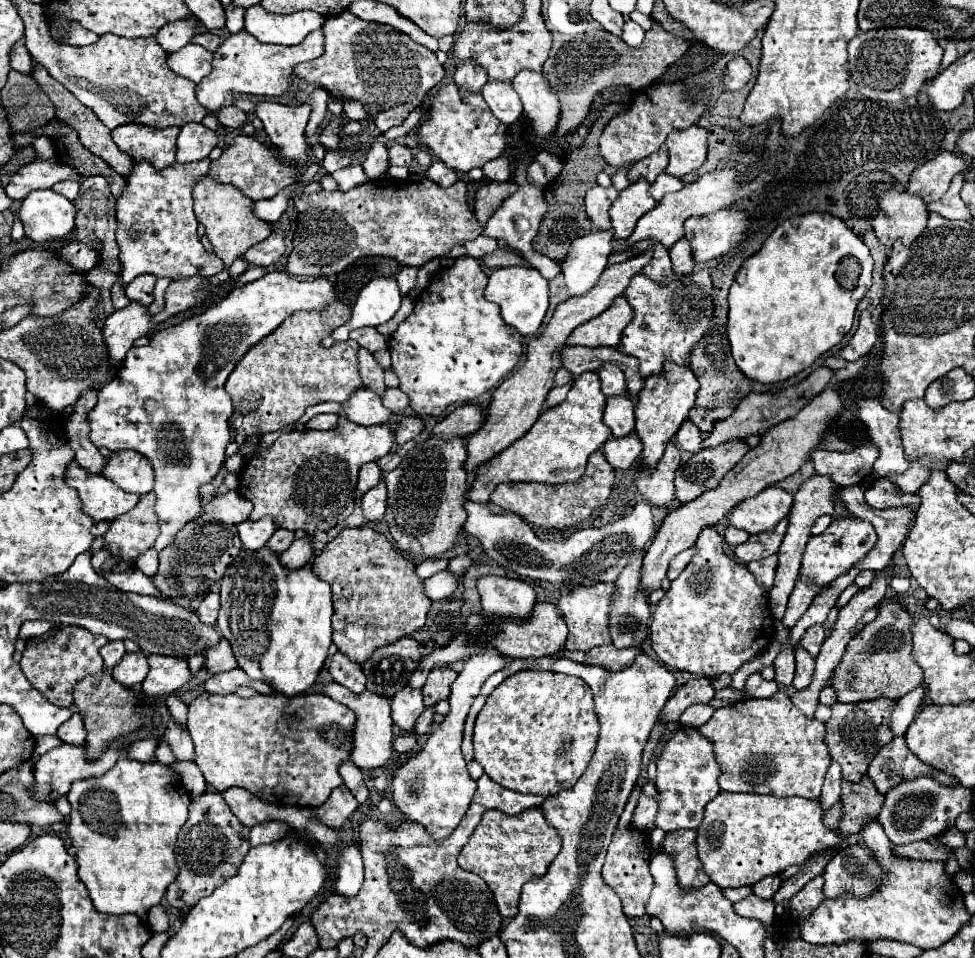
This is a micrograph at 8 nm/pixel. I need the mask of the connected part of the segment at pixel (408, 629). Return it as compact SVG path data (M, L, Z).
M346 527L332 541L326 543L322 553L314 559L312 571L332 585L334 615L332 615L332 641L352 661L364 663L374 649L388 645L400 637L408 637L426 623L426 613L432 601L424 593L424 581L416 575L416 561L398 553L392 543L370 527Z

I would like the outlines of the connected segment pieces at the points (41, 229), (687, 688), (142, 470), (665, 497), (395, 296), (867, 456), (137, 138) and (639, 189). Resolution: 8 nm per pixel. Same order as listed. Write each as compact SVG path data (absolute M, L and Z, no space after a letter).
M52 189L30 191L18 213L26 237L36 243L64 239L74 229L74 215L72 201Z
M698 677L698 679L692 679L688 681L686 685L682 685L664 705L664 709L660 711L660 721L656 725L656 729L652 729L652 737L648 739L648 745L644 747L642 755L642 772L645 773L647 766L654 756L654 750L660 737L664 735L666 727L670 723L678 723L680 721L680 715L694 703L710 703L712 697L714 697L714 687L710 685L708 679L704 677Z
M130 449L114 451L110 457L106 457L102 475L114 481L124 491L136 495L150 493L154 487L154 469L150 461Z
M668 441L664 457L658 461L656 471L638 469L634 477L636 489L656 507L668 507L674 501L674 473L680 465L680 449L674 441Z
M374 277L360 293L352 307L352 319L338 327L332 337L346 341L352 329L378 327L394 317L402 301L398 281L394 277Z
M870 441L860 449L852 449L850 453L824 451L824 449L814 449L810 453L816 473L832 477L832 481L836 481L842 487L860 485L872 473L876 457L878 449Z
M124 125L112 131L112 139L132 159L148 159L156 169L164 169L174 163L178 133L180 127L152 129L146 125Z
M638 179L624 191L620 191L618 199L610 207L610 219L614 227L616 239L628 239L638 223L638 219L656 207L656 201L648 193L650 183Z

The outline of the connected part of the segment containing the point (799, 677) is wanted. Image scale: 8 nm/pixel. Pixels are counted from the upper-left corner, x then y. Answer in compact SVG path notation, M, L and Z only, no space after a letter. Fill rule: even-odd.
M796 647L796 677L792 681L792 687L796 691L806 689L808 681L812 681L812 673L814 673L814 659L806 649Z

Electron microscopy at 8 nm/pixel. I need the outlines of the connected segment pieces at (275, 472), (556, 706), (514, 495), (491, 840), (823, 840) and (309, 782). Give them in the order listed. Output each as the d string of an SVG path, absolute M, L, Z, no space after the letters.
M340 415L336 429L330 431L288 431L282 433L276 443L262 455L248 459L240 471L240 487L238 491L254 503L254 511L250 519L260 519L264 515L274 517L276 527L290 529L290 531L330 531L336 523L344 521L352 509L356 499L356 481L360 465L368 461L376 461L388 455L394 447L394 435L390 425L374 425L374 427L360 427Z
M520 671L512 677L508 677L504 683L500 683L492 695L486 699L486 705L482 707L482 711L476 717L476 727L474 727L474 759L484 767L486 775L500 783L502 787L510 789L510 791L518 791L518 793L540 793L540 795L556 795L562 789L570 789L580 775L584 773L588 761L592 759L594 747L598 741L598 717L594 711L594 701L592 701L592 693L588 689L588 685L584 681L580 681L578 677L570 677L570 675L562 675L562 673L548 673L548 671Z
M598 449L596 453L590 455L588 465L586 465L586 473L576 483L562 483L562 485L500 483L492 491L490 503L520 515L524 521L528 521L530 525L536 525L540 529L564 531L564 529L574 527L574 525L582 523L584 519L588 519L594 513L594 509L606 505L606 501L608 501L608 497L612 493L612 487L614 487L614 469L606 461L604 453Z
M532 807L518 815L486 811L470 841L460 851L458 863L462 869L472 871L486 881L486 885L494 893L502 917L516 917L522 885L532 877L542 877L548 865L560 853L560 847L560 835L552 825L548 825L540 807Z
M722 791L706 805L696 845L704 871L710 875L712 883L726 889L752 887L762 877L778 875L790 865L800 865L810 855L834 847L838 841L838 835L822 825L818 801Z
M202 693L198 695L190 705L188 705L188 731L192 735L192 741L194 741L194 747L196 747L196 765L202 769L204 773L204 779L206 783L216 789L218 793L230 789L230 787L242 787L242 789L248 789L252 795L256 795L258 799L266 801L266 803L272 803L272 805L282 805L282 807L320 807L328 795L332 793L332 789L340 787L342 785L342 777L338 773L338 767L344 759L350 757L350 751L352 751L352 729L354 729L354 721L356 721L356 715L344 707L342 703L326 697L326 695L296 695L296 697L284 697L280 693L272 693L272 695L254 695L250 699L242 699L238 695L210 695L210 693Z

